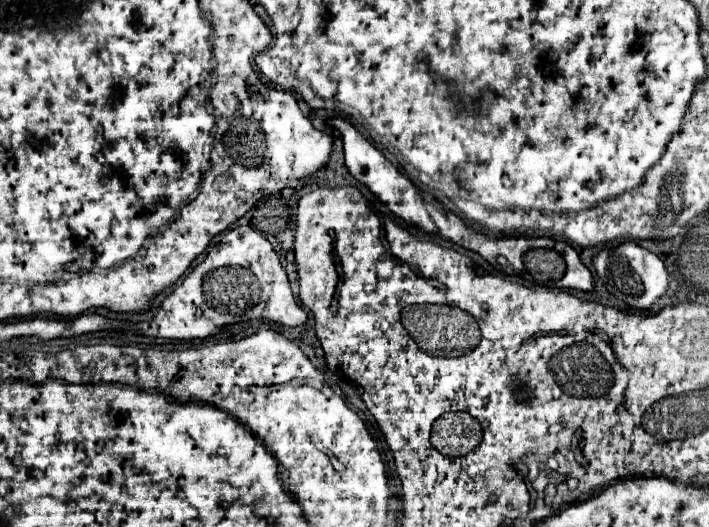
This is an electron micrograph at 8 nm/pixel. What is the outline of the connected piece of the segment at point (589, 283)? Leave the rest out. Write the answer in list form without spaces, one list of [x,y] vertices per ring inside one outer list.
[[[566,246],[562,252],[566,260],[566,274],[560,280],[562,288],[572,288],[572,290],[582,290],[582,292],[592,292],[594,290],[594,278],[586,266],[582,266],[576,250],[572,246]]]

